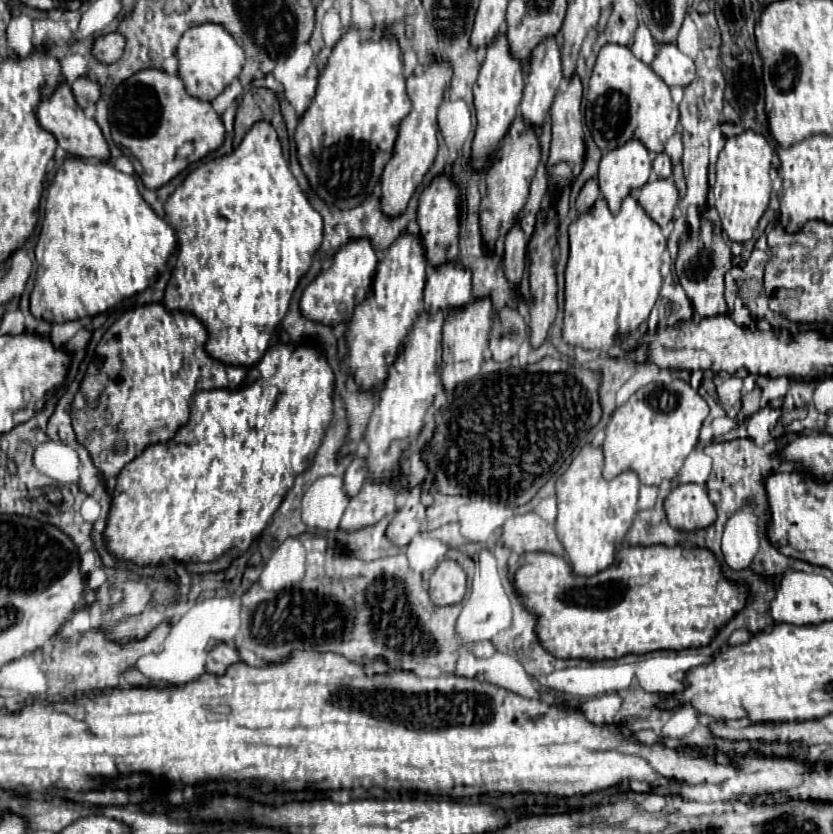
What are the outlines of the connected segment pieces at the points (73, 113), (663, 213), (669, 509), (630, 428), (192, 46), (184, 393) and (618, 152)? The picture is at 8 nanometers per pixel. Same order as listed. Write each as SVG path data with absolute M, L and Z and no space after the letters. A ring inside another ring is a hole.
M60 83L58 89L48 99L42 99L38 103L36 119L38 119L38 125L44 131L52 133L56 137L58 145L64 151L68 151L70 155L84 157L84 159L96 159L96 161L108 161L110 159L110 151L108 151L106 139L104 139L98 123L84 115L84 111L74 101L74 95L72 95L72 91L70 91L70 87L66 83Z
M650 179L638 193L638 203L646 215L660 227L672 221L672 211L678 203L678 189L672 179Z
M686 483L672 489L664 501L664 507L674 529L706 529L716 521L716 507L708 499L706 487L698 483Z
M682 379L640 387L626 405L612 413L606 427L602 445L604 479L610 481L624 471L634 471L644 485L660 485L664 479L674 479L688 453L696 447L706 415L708 403Z
M204 23L198 27L188 29L180 43L178 43L178 77L184 81L186 91L202 101L216 99L242 71L244 65L244 49L222 29L222 25L216 23Z
M160 303L142 305L124 313L104 333L98 351L104 359L104 365L100 363L100 369L90 369L88 379L80 385L80 395L74 395L72 399L72 427L76 439L90 453L104 483L116 477L148 445L166 443L170 437L174 437L174 433L188 421L188 405L192 395L198 391L198 385L202 389L228 387L226 365L214 361L204 351L206 339L206 329L194 315L166 311ZM114 357L120 359L120 365L110 365L110 359Z
M636 139L602 157L598 169L598 185L614 215L620 211L622 199L648 181L650 171L652 161L648 149Z

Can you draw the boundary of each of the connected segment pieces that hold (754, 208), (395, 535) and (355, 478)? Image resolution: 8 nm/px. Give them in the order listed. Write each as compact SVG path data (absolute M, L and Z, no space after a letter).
M744 131L732 139L726 139L726 145L720 151L716 163L716 183L712 191L714 191L714 207L722 221L722 231L728 235L730 241L744 243L752 239L752 233L758 227L760 217L768 209L772 191L770 161L772 161L772 147L762 135L754 131Z
M426 479L410 491L404 507L400 511L396 511L394 519L390 521L390 525L386 529L388 541L392 541L398 547L406 547L410 543L410 539L416 533L420 533L420 529L426 521L426 507L422 505L421 495L427 483Z
M354 457L352 463L348 465L346 473L344 473L344 487L346 487L346 495L354 497L358 495L358 491L362 489L366 479L366 459L358 459Z

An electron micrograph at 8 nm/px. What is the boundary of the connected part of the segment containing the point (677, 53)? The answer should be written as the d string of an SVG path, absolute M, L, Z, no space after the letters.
M674 43L662 45L660 53L656 55L656 59L652 63L652 69L670 87L672 85L686 87L696 77L694 61L690 57L686 57Z

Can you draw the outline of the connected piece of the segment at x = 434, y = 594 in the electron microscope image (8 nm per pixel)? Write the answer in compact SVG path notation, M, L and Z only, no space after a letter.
M444 559L430 581L430 599L436 605L460 603L466 593L466 573L454 559Z

